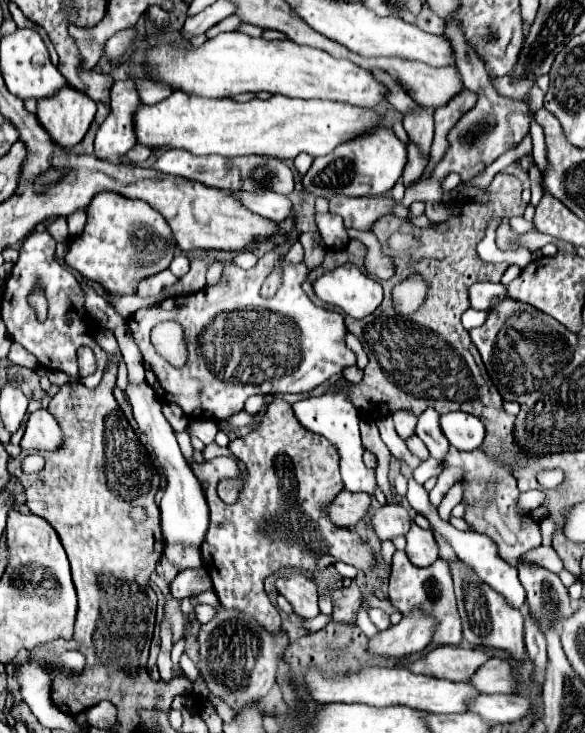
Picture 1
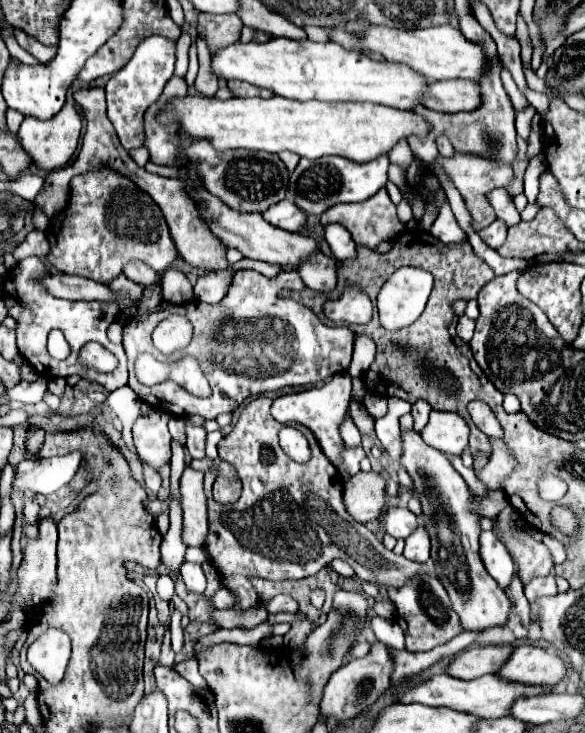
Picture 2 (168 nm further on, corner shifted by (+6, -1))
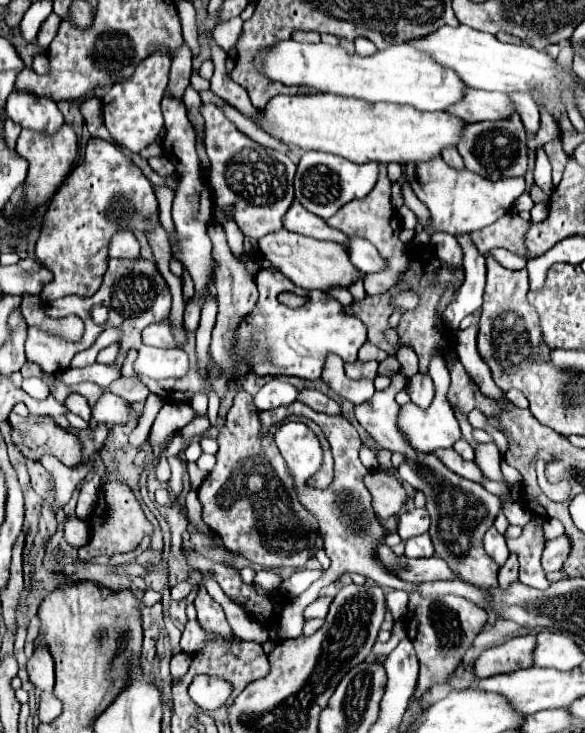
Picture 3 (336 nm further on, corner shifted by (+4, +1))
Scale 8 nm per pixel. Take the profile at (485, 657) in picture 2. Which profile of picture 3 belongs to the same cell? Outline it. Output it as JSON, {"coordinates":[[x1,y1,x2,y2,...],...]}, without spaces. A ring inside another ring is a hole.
{"coordinates":[[526,634,512,638,500,646,488,648,476,660,474,672,478,678,490,678,496,674,506,674,522,668,530,668,534,664,532,652,536,644,536,634]]}

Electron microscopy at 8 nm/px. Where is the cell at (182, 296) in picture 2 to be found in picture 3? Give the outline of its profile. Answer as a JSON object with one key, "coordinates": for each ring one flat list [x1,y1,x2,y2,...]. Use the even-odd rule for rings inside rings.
{"coordinates":[[198,300,186,302,186,312,184,312,184,326,186,330,196,330,200,322,200,304]]}

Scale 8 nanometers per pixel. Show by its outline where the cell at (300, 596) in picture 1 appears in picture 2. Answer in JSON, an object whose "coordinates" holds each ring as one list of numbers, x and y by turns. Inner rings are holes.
{"coordinates":[[281,594,272,598,272,600,268,602,266,609,269,614,278,612,294,613,298,610,298,602,290,596]]}

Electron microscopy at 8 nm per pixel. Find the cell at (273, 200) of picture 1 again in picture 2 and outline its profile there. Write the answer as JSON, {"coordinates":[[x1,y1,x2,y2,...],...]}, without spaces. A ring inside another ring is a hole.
{"coordinates":[[282,200,276,206,270,206,264,212,264,220,288,232,300,232,302,228,306,228,306,214,290,200]]}

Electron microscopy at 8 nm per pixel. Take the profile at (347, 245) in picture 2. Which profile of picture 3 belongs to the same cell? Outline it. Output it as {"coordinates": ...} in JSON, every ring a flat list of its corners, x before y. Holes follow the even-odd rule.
{"coordinates":[[350,238,348,254,352,264,364,274,380,272,386,268,386,262,382,260,382,256,378,256,378,250,364,238]]}

